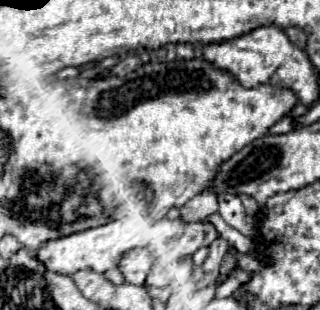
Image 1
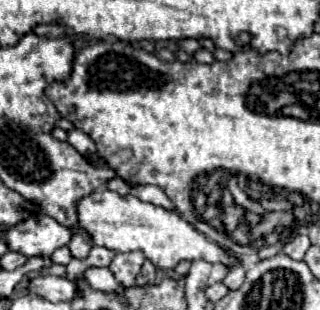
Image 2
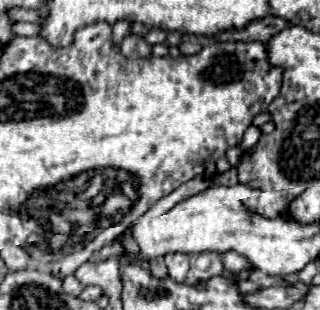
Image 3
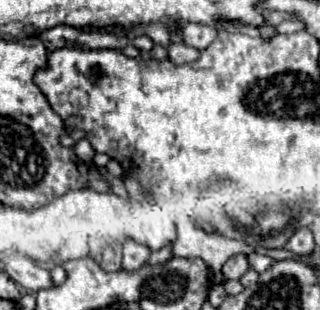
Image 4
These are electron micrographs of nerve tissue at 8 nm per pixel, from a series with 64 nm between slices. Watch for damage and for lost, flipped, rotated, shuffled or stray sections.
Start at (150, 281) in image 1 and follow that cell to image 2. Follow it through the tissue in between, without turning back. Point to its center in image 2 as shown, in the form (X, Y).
(124, 223)

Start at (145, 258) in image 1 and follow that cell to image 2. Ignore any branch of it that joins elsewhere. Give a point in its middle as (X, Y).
(201, 275)

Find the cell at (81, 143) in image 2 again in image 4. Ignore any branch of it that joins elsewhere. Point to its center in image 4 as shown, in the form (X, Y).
(85, 152)

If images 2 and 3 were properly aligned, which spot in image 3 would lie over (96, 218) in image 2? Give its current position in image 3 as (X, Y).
(211, 221)

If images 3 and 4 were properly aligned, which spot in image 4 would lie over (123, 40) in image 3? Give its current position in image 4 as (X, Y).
(200, 49)

